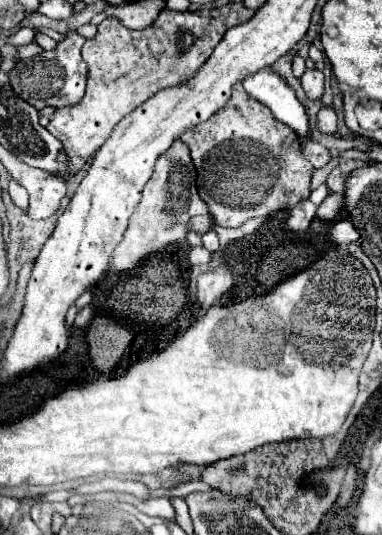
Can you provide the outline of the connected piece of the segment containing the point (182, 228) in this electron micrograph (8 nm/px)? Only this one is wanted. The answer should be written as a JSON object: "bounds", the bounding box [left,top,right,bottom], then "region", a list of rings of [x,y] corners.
{"bounds":[109,140,209,274],"region":[[[175,140],[175,144],[161,154],[161,158],[155,164],[155,172],[147,186],[143,188],[143,196],[139,206],[135,208],[133,216],[129,218],[129,228],[125,232],[125,238],[113,252],[113,260],[109,264],[109,270],[119,274],[125,270],[131,270],[137,266],[137,262],[145,260],[153,252],[161,252],[169,248],[171,244],[177,244],[185,240],[187,236],[187,224],[197,214],[209,214],[207,204],[201,200],[197,192],[197,170],[191,160],[189,148]]]}

